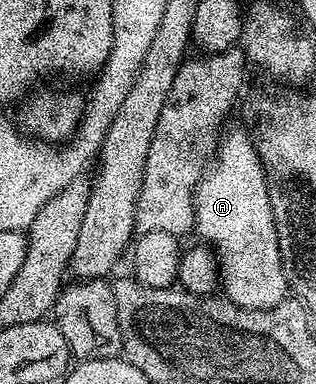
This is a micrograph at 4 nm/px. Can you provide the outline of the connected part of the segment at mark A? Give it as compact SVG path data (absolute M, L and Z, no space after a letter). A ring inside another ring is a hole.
M228 130L222 136L217 158L204 174L195 193L194 234L199 234L204 244L210 245L219 261L219 277L226 298L239 307L265 309L288 298L289 288L281 261L281 249L277 241L277 225L267 192L267 175L263 163L255 151L255 144L248 132Z

